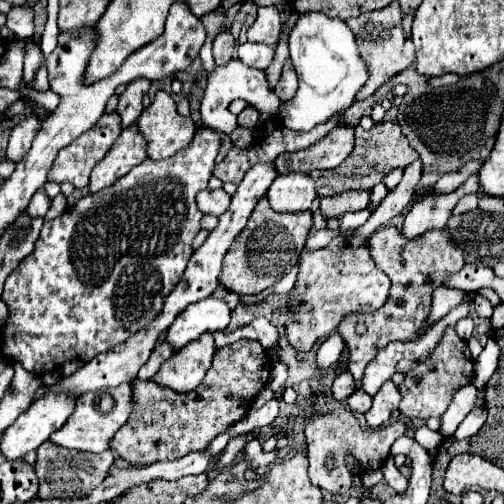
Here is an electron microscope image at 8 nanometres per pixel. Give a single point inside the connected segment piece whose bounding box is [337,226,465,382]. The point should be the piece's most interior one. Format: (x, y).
(416, 267)

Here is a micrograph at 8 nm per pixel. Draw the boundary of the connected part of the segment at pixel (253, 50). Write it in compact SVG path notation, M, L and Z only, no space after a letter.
M245 42L239 44L239 60L251 68L259 68L265 70L271 60L273 60L273 50L265 44L257 44L257 42Z

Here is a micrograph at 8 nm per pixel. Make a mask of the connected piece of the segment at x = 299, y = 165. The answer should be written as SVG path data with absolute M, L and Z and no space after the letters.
M339 124L335 126L325 140L313 144L313 148L301 152L287 152L275 160L277 172L311 172L311 170L325 170L339 166L353 150L355 144L355 126Z

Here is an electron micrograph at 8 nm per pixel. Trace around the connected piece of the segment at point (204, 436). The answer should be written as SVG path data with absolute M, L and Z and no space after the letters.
M239 340L235 344L217 348L207 376L193 392L179 394L179 392L173 392L171 388L159 388L159 384L153 380L145 380L145 382L135 380L133 382L133 412L129 420L125 422L125 426L113 436L109 448L131 466L149 466L149 464L165 462L165 460L179 460L191 452L205 452L221 432L225 432L231 424L235 424L249 412L249 406L253 398L257 396L257 392L263 386L267 386L269 370L271 370L271 358L263 350L263 346L257 340Z

